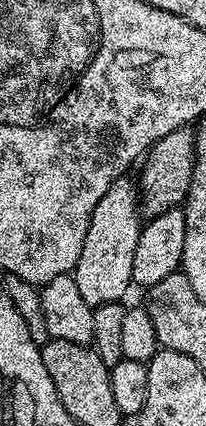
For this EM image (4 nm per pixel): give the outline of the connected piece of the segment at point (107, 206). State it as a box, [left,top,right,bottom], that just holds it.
[71,179,142,307]

